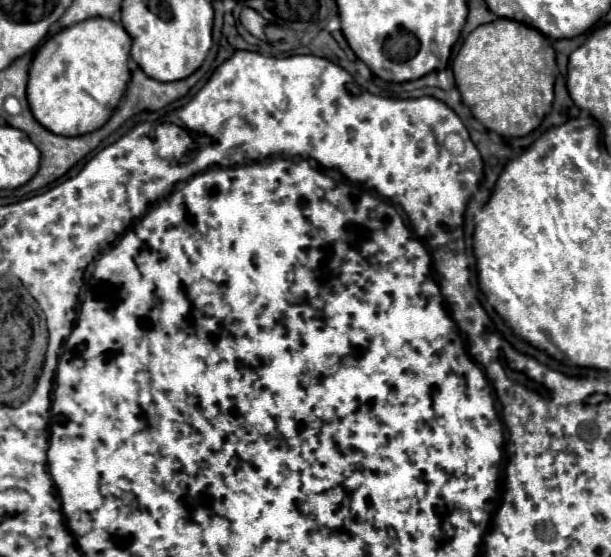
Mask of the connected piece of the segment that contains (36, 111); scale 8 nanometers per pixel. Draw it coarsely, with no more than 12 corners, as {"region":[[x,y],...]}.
{"region":[[85,19],[33,57],[27,99],[51,133],[85,135],[119,105],[131,39]]}

